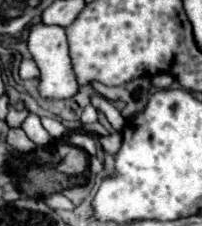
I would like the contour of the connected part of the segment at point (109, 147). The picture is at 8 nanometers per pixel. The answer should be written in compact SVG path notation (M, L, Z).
M118 133L106 135L106 137L98 137L98 143L100 143L100 147L104 149L104 153L116 155L118 149L120 149L120 145L122 145L122 137L120 137Z

